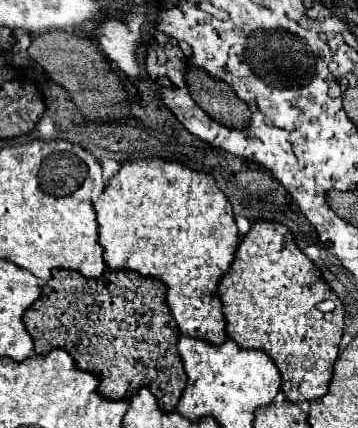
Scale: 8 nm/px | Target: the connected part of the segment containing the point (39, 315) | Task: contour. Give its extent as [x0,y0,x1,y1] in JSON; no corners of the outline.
[24,270,186,412]

